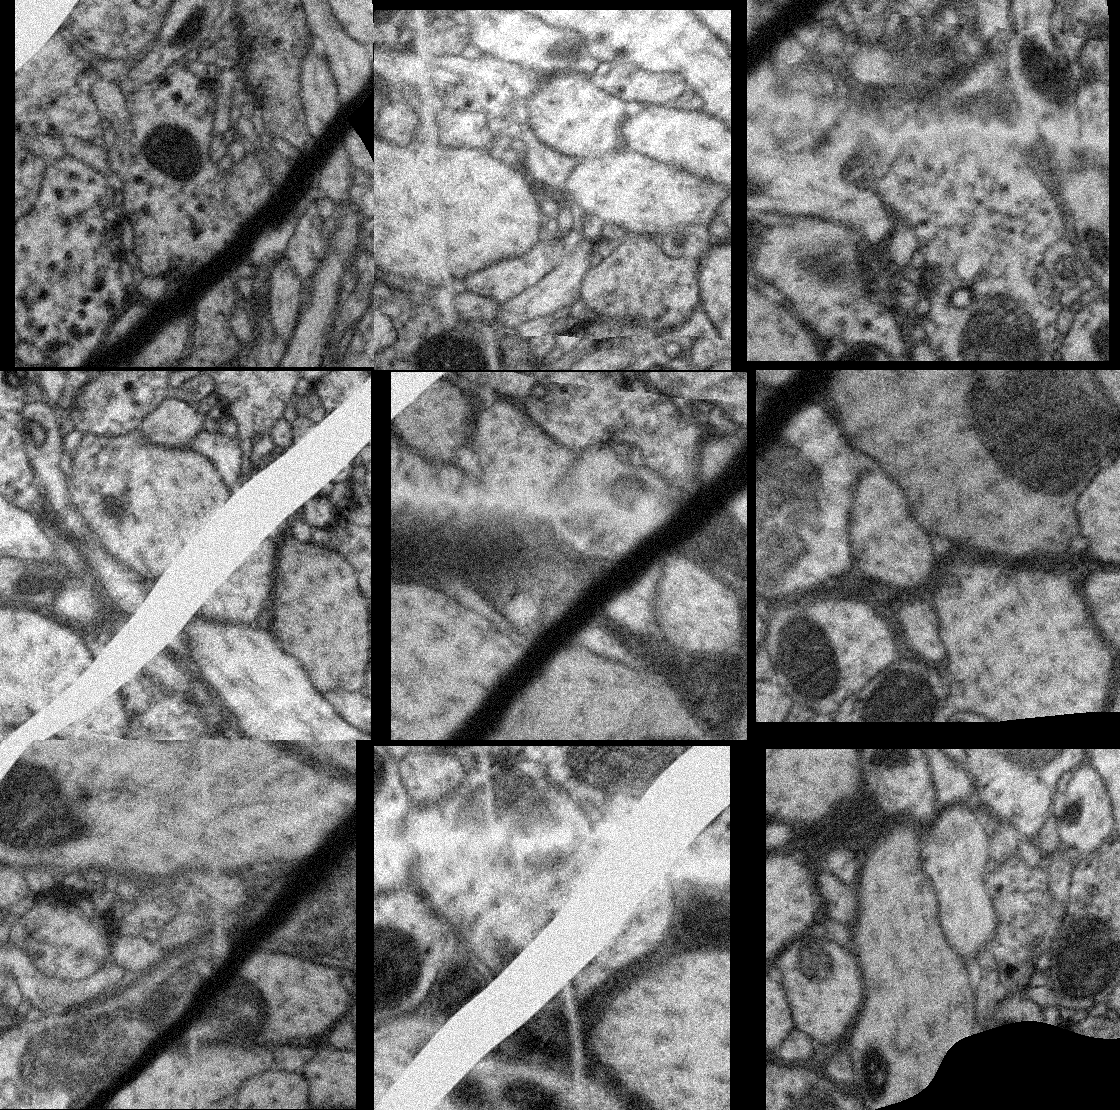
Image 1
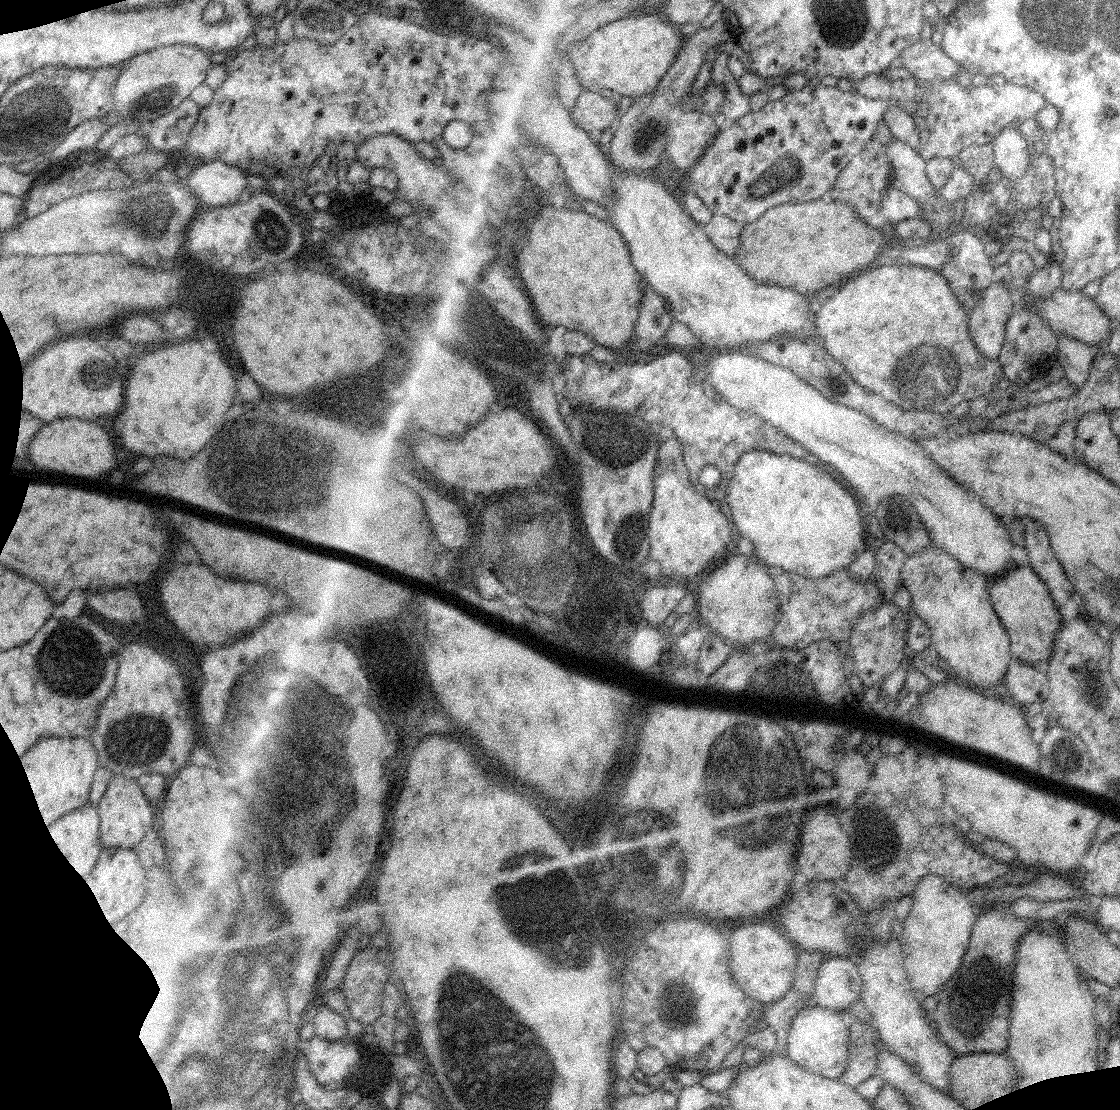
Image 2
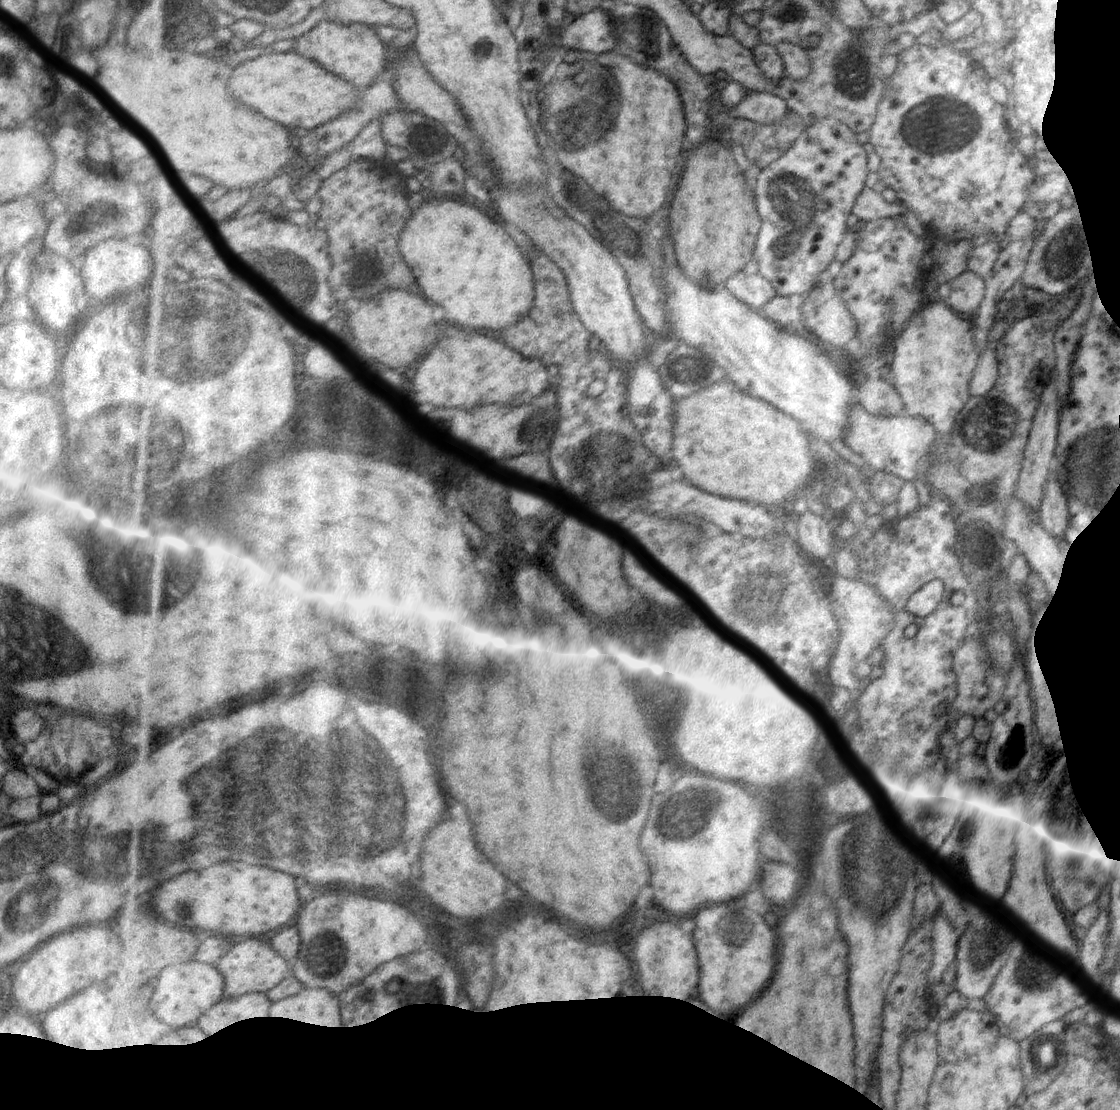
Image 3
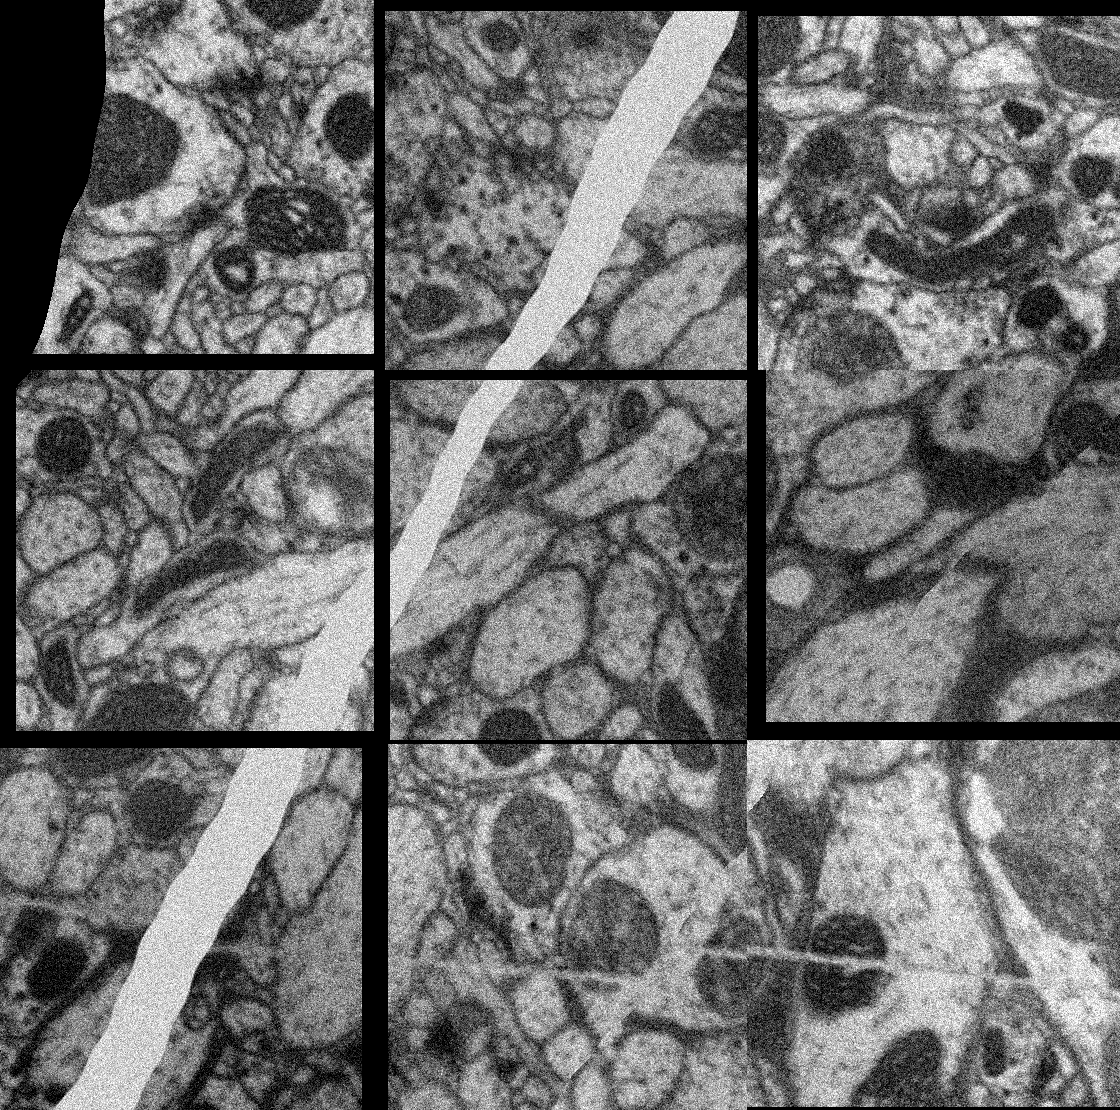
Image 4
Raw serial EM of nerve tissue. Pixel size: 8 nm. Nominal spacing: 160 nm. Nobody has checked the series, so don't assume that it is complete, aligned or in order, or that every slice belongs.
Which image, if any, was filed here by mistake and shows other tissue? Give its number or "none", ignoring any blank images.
none

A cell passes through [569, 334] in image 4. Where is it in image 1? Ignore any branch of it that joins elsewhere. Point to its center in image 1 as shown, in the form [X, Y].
[356, 707]

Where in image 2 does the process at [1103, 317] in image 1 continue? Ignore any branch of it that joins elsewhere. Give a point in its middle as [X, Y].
[0, 42]

